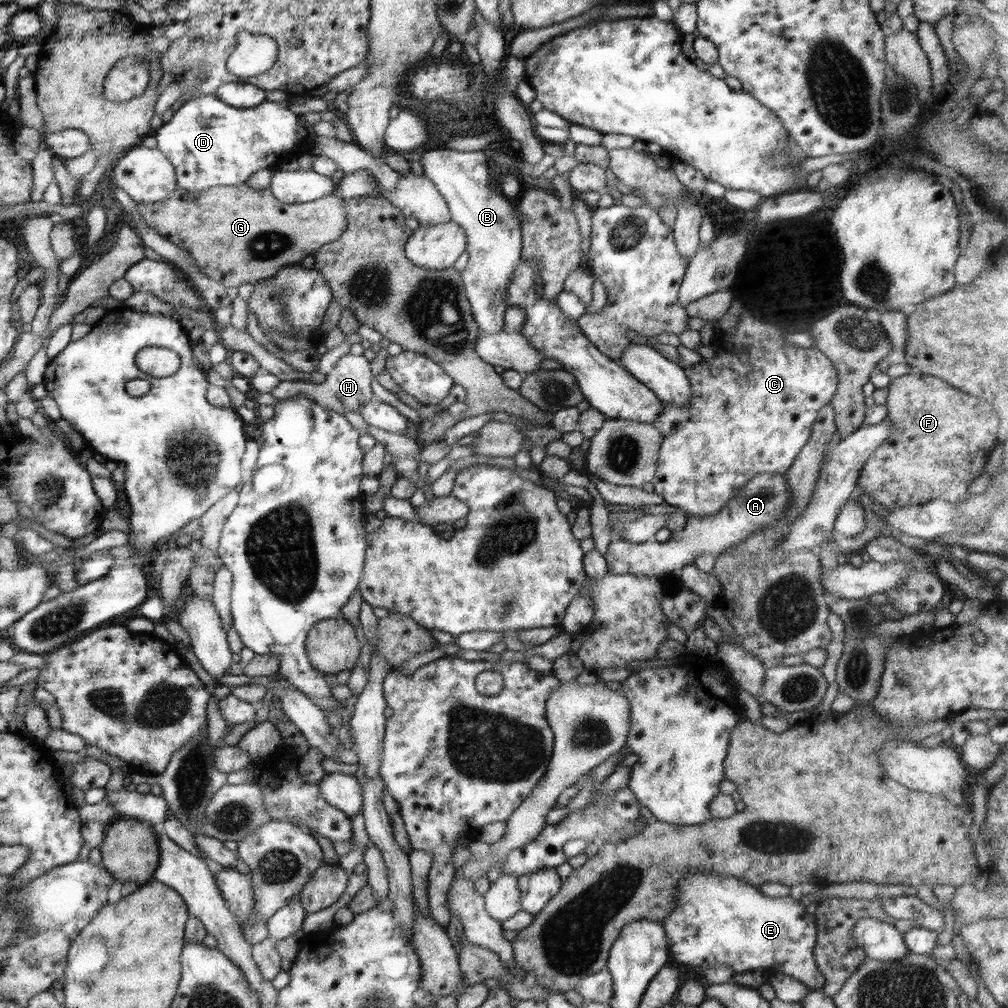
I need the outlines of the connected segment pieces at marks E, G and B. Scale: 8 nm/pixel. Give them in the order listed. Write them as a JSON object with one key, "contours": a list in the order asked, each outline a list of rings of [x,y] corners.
{"contours":[[[[694,873],[676,888],[675,907],[662,922],[675,964],[730,966],[735,973],[770,968],[790,975],[809,989],[824,986],[824,975],[813,955],[817,922],[795,898],[768,897],[759,887],[738,878],[708,873]]],[[[246,183],[215,186],[197,193],[184,193],[178,187],[168,199],[155,203],[136,203],[139,219],[146,222],[164,238],[188,253],[202,275],[226,287],[240,287],[270,279],[287,265],[308,263],[322,245],[338,240],[347,227],[344,199],[334,193],[302,204],[278,200],[268,189],[258,190]]],[[[436,148],[428,149],[421,154],[420,163],[423,172],[436,185],[440,194],[446,199],[451,212],[451,220],[465,229],[466,253],[469,262],[461,274],[466,297],[471,305],[472,318],[482,333],[494,334],[504,331],[505,313],[510,307],[506,289],[510,285],[510,277],[520,265],[522,252],[521,221],[514,215],[515,201],[491,187],[489,163],[491,159],[486,151],[460,152]]]]}

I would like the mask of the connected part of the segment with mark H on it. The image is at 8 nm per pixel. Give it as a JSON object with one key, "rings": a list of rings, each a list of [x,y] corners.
{"rings":[[[348,354],[334,365],[334,368],[326,375],[326,379],[322,384],[312,384],[307,381],[281,381],[280,385],[270,394],[277,401],[304,395],[312,403],[344,415],[347,413],[347,410],[359,412],[362,405],[374,400],[375,395],[372,392],[371,386],[372,380],[371,363]]]}

